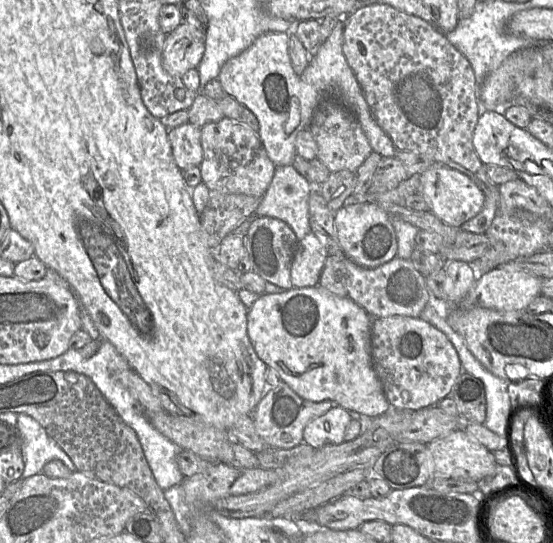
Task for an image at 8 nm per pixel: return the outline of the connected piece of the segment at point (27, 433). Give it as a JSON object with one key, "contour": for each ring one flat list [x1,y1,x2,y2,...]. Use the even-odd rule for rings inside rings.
{"contour":[[17,414,17,429,22,438,21,451,24,458,21,479,42,473,44,466,53,460,62,461,72,473,77,471,70,457,32,417]]}

